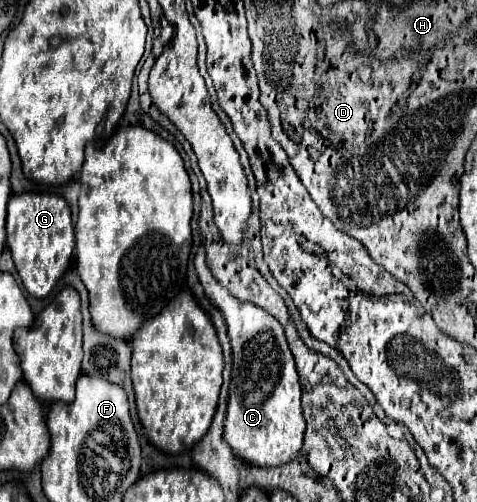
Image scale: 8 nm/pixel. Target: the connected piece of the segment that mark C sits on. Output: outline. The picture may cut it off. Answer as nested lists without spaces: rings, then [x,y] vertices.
[[[203,247],[197,251],[195,269],[205,295],[225,319],[233,347],[233,371],[223,439],[229,443],[233,455],[247,465],[285,465],[301,451],[305,419],[301,411],[301,385],[283,327],[261,307],[231,297],[231,293],[217,283],[211,271],[207,271]]]

